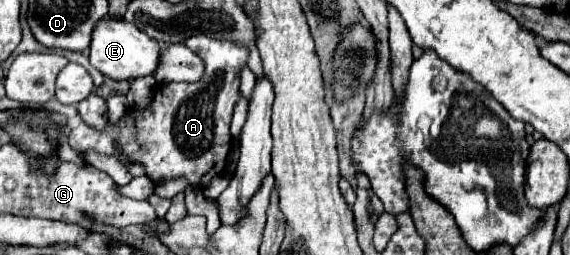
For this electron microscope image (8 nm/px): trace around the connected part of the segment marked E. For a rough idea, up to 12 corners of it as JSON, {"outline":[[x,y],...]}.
{"outline":[[102,19],[90,63],[114,81],[158,69],[160,45],[124,19]]}

